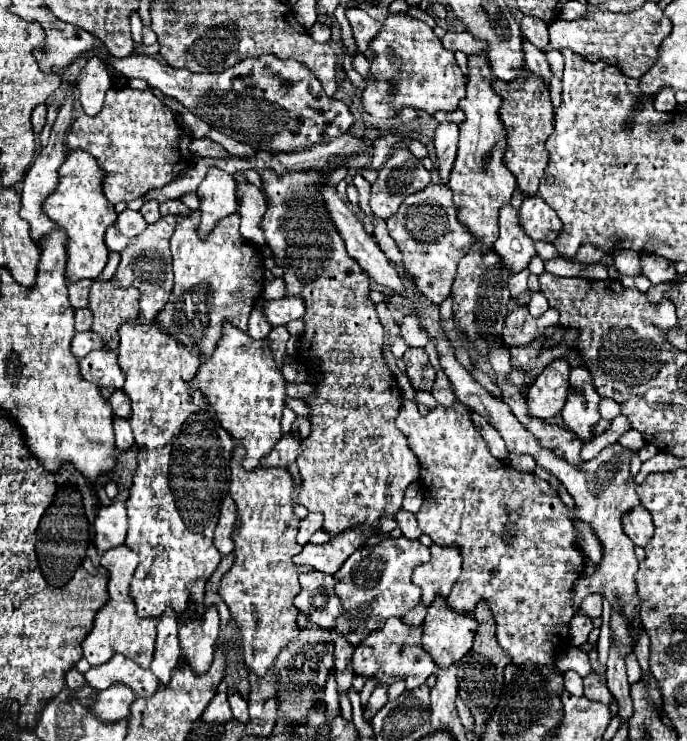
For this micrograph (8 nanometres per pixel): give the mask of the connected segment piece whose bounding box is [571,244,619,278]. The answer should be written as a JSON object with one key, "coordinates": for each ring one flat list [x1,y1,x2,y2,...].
{"coordinates":[[585,244,577,250,575,258,571,258,573,262,579,262,579,264,605,264,607,270,609,270,609,276,611,278,617,278,619,272,615,268,615,262,613,262,613,256,611,254,605,254,603,250,597,250,597,246,593,244]]}

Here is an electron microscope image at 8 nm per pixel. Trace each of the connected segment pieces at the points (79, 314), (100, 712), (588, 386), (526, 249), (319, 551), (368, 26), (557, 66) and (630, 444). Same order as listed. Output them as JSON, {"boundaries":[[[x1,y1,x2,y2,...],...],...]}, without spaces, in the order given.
{"boundaries":[[[79,308,75,312,75,330,77,332,91,330,91,322,93,322,93,314,91,314,89,308]],[[115,684,103,692,97,692,95,702,89,706,89,710,105,724,119,722,129,716,129,706,135,700,135,694,131,688,123,684]],[[577,366,569,372,569,394,567,402,561,410,563,422,571,432,575,432,583,442,591,442,595,436,591,428,601,418,599,408,599,394,593,388,591,374,587,368]],[[505,204,499,214,499,238,495,242,495,254,501,258,501,264,511,274,525,270,531,258,537,256,533,240,521,230,517,212,511,204]],[[355,528,347,530,339,536,335,536,331,542,325,544,307,544,303,546,301,554,295,556,297,566,311,566,317,572,323,574,335,574,343,562,365,542,369,540,369,530,367,528]],[[349,8,349,10,347,10,347,18,349,18,349,22,351,22,353,38,355,38,355,42,357,42,359,52,363,52,363,56,371,62,369,42,371,42,371,38,375,38,375,34,379,32,381,24,375,22,371,16,367,16,365,10,359,10,359,8]],[[549,51,545,53,547,60,550,65,550,69,553,72,558,72,556,74,559,79,562,79,563,70,564,70,564,58,562,54,558,51]],[[627,430,623,436,619,436,617,442,619,442,621,446,627,446,627,448,633,450,633,452,637,452,637,450,645,444,641,432,637,432,637,430]]]}

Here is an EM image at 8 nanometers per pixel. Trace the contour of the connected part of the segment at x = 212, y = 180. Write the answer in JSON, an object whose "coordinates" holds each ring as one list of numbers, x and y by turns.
{"coordinates":[[209,168,205,180,197,190,197,196,199,196,199,212,201,212,197,234,199,238,207,238,215,222,231,216,237,208,235,180,231,174,219,168]]}

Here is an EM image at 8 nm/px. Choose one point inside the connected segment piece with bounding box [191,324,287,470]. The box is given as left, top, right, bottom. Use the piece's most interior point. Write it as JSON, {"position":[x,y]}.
{"position":[240,381]}

